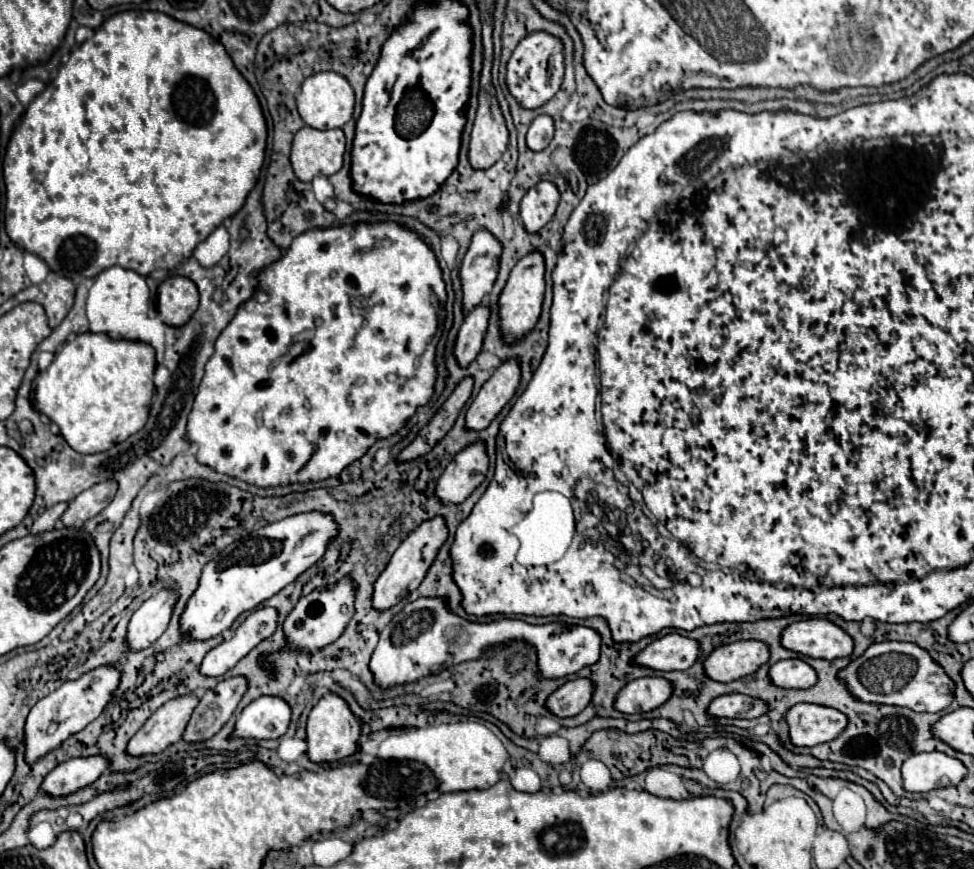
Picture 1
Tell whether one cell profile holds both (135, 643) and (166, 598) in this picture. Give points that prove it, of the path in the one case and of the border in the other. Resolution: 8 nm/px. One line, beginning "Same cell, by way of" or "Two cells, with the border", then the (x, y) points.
Same cell, by way of (156, 605)

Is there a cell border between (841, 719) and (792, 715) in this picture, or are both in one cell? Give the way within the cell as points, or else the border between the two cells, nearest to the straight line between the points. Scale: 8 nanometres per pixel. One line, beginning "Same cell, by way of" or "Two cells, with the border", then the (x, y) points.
Same cell, by way of (841, 717), (800, 709)

